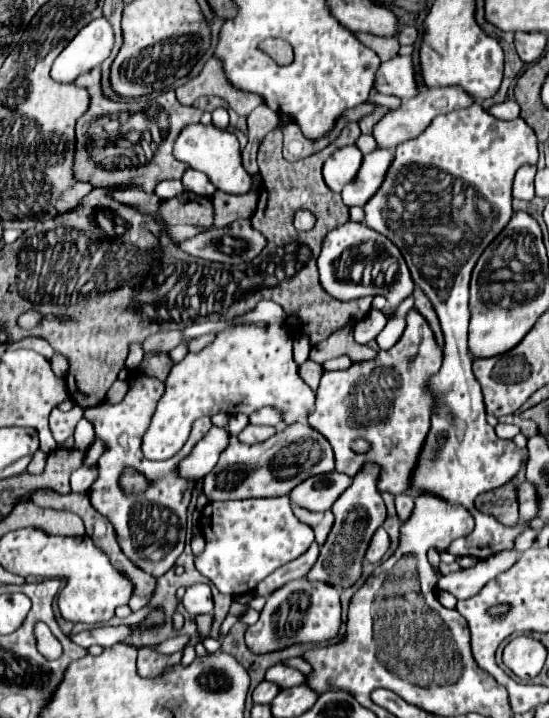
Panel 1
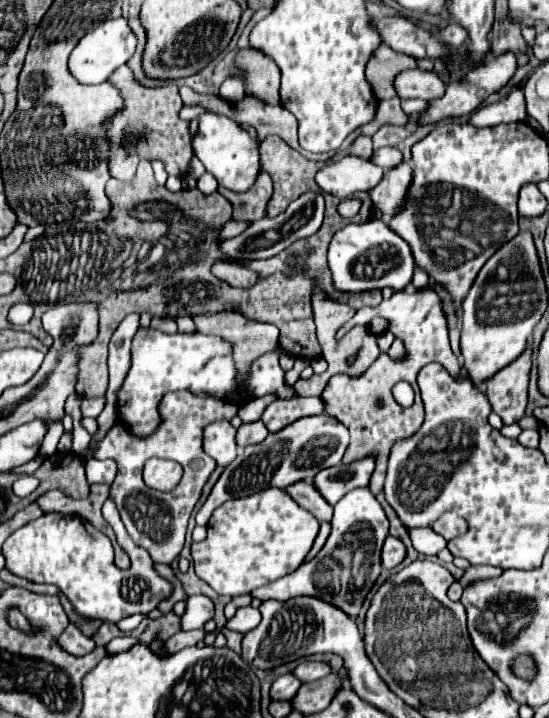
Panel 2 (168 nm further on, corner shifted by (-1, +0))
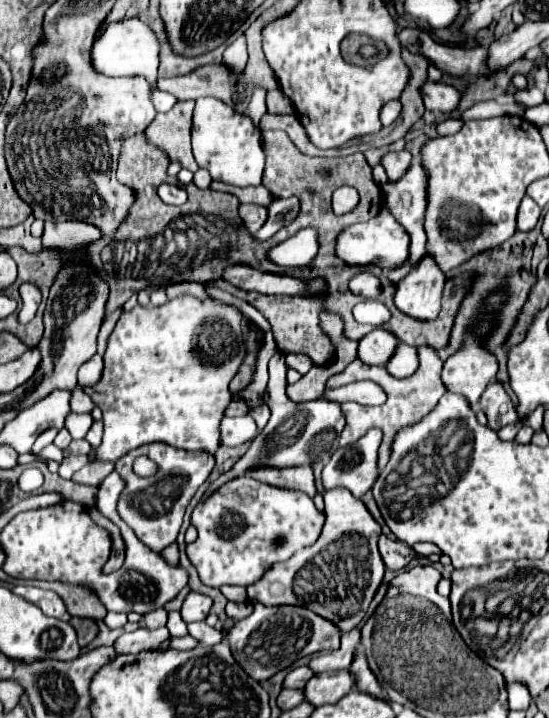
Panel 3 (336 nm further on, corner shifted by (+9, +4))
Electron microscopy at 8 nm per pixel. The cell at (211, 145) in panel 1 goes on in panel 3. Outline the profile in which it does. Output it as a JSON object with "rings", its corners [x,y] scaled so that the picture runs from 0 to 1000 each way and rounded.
{"rings":[[[372,135],[357,141],[350,174],[350,213],[361,233],[379,235],[386,249],[415,258],[474,258],[481,238],[481,210],[474,205],[474,180],[452,163],[408,146],[397,138]]]}

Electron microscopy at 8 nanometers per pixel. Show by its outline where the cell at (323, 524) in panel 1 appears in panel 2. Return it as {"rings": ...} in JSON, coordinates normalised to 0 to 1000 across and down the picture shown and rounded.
{"rings":[[[546,670],[521,678],[528,692],[554,709],[561,709],[568,717],[579,720],[579,726],[601,726],[605,723],[605,703],[594,701],[594,695],[579,687],[568,670]]]}

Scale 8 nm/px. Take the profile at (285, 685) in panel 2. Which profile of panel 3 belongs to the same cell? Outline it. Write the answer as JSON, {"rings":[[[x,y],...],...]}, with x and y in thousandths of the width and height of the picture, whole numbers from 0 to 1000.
{"rings":[[[539,929],[525,935],[525,940],[514,948],[514,960],[550,960],[554,951],[568,943],[572,937],[561,929]]]}

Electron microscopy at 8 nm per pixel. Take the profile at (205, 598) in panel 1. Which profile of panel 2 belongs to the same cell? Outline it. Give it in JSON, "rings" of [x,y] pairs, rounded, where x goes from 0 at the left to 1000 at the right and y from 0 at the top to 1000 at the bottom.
{"rings":[[[350,829],[339,840],[339,854],[332,857],[328,876],[346,879],[346,876],[368,876],[375,865],[390,859],[390,840],[372,831],[372,829]]]}

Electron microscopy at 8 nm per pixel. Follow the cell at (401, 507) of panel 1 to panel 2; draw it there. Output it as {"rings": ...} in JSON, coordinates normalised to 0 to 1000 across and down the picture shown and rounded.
{"rings":[[[747,737],[754,765],[769,773],[798,773],[812,762],[812,751],[798,742],[772,742],[772,737]]]}

